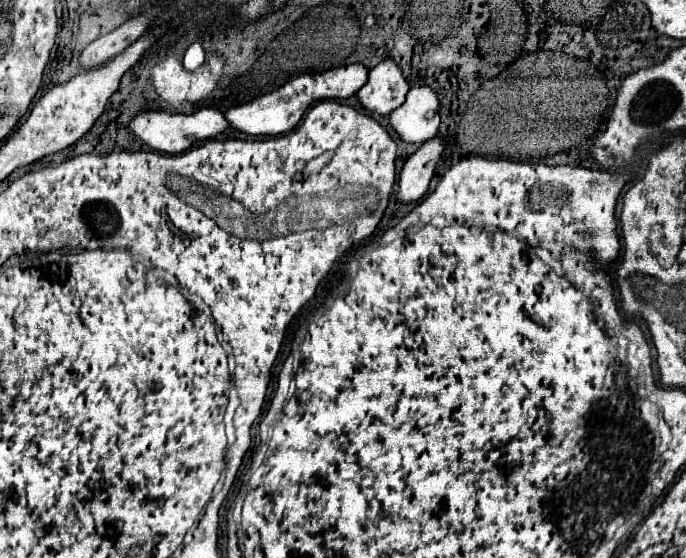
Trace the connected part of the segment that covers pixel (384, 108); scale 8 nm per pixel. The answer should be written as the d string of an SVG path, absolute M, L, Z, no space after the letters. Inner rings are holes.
M382 61L370 71L368 83L356 95L364 109L378 115L390 115L404 103L408 89L400 67L392 61Z

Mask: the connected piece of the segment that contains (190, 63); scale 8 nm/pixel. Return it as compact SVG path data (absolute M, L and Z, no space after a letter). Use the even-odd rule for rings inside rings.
M194 41L194 43L186 49L184 67L192 71L192 69L200 67L200 63L204 63L204 47L202 47L202 41Z

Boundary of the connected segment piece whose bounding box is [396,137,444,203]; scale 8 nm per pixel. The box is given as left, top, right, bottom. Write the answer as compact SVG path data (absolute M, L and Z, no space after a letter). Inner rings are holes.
M434 137L426 141L402 167L398 179L398 193L396 199L400 203L414 203L428 193L430 179L434 175L434 167L440 161L444 151L444 143Z

